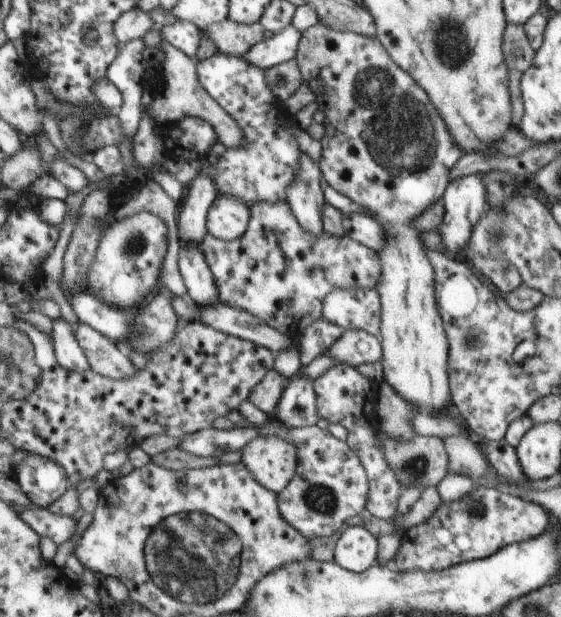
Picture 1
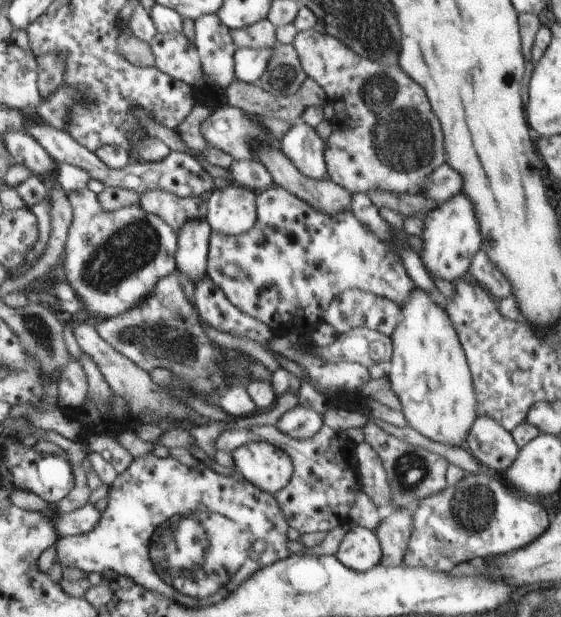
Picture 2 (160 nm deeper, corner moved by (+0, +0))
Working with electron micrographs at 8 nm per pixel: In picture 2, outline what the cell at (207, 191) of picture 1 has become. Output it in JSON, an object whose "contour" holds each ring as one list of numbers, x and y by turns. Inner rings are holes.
{"contour":[[205,219,190,220,177,231,175,255,177,270,192,282,202,280,206,274,206,262,211,227]]}

